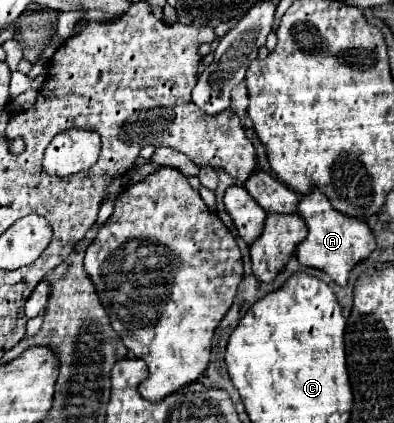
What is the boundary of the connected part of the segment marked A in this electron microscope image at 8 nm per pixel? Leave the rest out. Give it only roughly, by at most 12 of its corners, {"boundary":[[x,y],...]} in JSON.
{"boundary":[[318,190],[298,212],[302,266],[346,286],[376,248],[368,224],[342,216]]}

